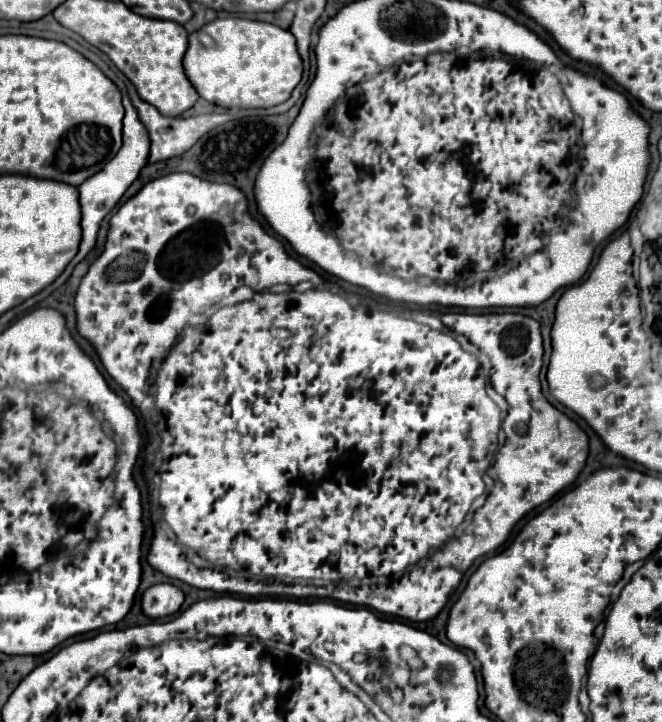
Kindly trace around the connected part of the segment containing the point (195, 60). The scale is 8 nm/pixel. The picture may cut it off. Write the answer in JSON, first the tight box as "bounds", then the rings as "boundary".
{"bounds":[183,18,303,108],"boundary":[[[221,18],[189,35],[183,68],[201,98],[223,108],[271,108],[285,102],[301,80],[303,64],[289,30],[275,24]]]}

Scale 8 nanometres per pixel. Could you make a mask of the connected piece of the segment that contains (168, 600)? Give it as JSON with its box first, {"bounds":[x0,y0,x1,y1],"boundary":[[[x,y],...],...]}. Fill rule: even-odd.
{"bounds":[141,582,185,618],"boundary":[[[163,582],[163,584],[151,586],[149,590],[145,590],[141,598],[141,608],[151,618],[163,618],[163,616],[175,614],[181,608],[183,598],[185,596],[181,588]]]}

